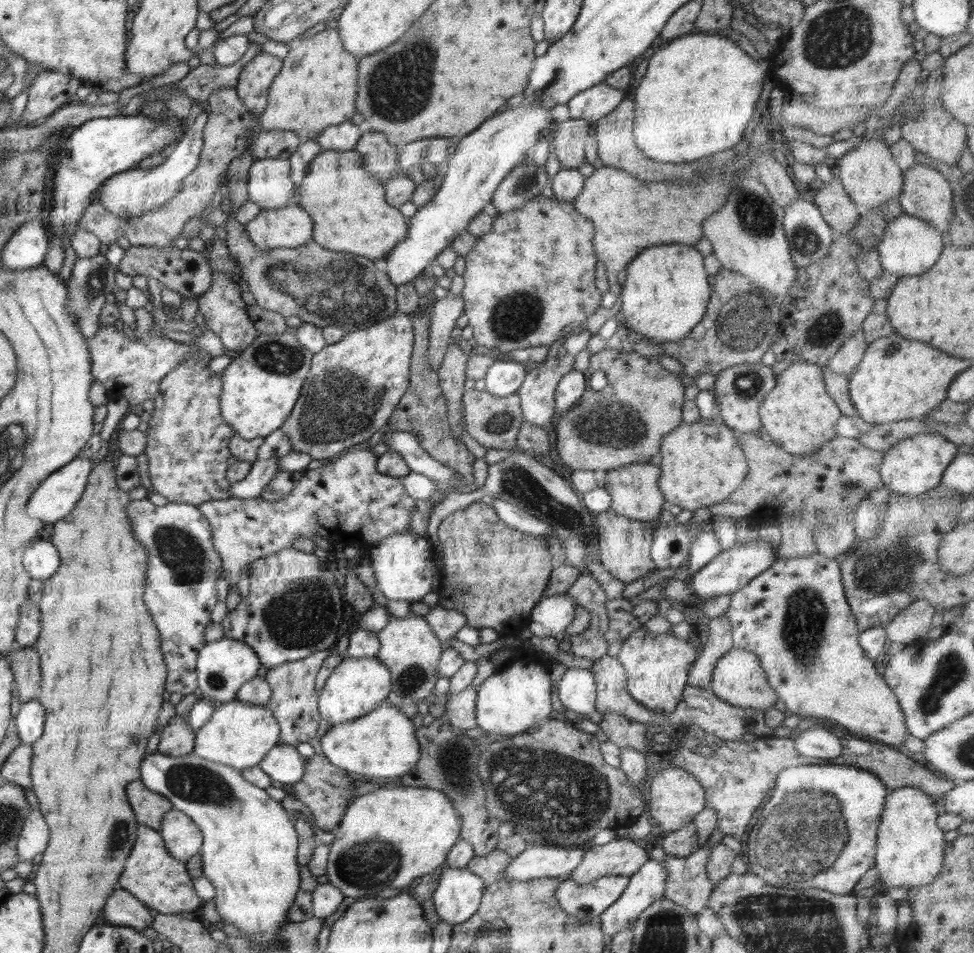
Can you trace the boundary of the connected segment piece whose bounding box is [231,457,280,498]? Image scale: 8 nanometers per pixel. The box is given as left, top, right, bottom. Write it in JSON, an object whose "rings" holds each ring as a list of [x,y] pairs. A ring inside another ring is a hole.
{"rings":[[[256,460],[248,476],[231,485],[231,496],[242,498],[260,497],[262,491],[268,486],[272,476],[278,473],[278,460]]]}

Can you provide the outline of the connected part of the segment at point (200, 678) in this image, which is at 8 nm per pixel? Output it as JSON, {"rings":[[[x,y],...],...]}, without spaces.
{"rings":[[[223,637],[220,640],[206,642],[198,653],[195,665],[200,697],[221,704],[235,700],[239,688],[257,676],[261,662],[255,650],[246,643]]]}

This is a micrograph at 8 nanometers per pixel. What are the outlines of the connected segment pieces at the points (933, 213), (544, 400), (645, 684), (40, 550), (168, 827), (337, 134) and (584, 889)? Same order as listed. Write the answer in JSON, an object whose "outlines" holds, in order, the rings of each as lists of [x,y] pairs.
{"outlines":[[[[918,163],[903,170],[903,189],[897,196],[902,210],[936,227],[942,234],[949,231],[953,217],[952,184],[933,165]]],[[[582,328],[576,331],[574,336],[568,338],[565,341],[563,351],[549,360],[545,360],[542,364],[536,366],[530,366],[529,371],[526,374],[526,378],[522,381],[520,389],[517,394],[521,403],[523,420],[528,421],[537,427],[542,427],[544,430],[548,430],[548,427],[554,424],[554,418],[557,414],[555,410],[555,392],[558,388],[558,383],[562,380],[564,374],[568,374],[570,370],[574,370],[574,363],[577,354],[582,350],[586,350],[589,340],[592,338],[590,331]]],[[[640,628],[623,640],[616,657],[627,674],[625,688],[628,694],[652,712],[672,714],[681,701],[696,656],[696,648],[688,640],[678,638],[670,632],[654,635]]],[[[40,538],[26,550],[23,565],[31,571],[32,578],[45,581],[60,568],[61,558],[50,540]]],[[[172,809],[164,814],[158,832],[168,852],[181,861],[192,858],[203,845],[200,829],[182,811]]],[[[351,120],[328,126],[315,137],[322,150],[347,151],[355,148],[358,139],[365,133],[364,126],[355,126]]],[[[569,876],[563,878],[562,884],[555,890],[558,906],[566,914],[581,920],[599,917],[618,900],[630,882],[628,877],[610,876],[580,885],[570,880]]]]}

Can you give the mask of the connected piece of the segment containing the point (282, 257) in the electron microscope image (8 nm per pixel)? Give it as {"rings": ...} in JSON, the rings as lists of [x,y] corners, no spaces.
{"rings":[[[247,148],[238,158],[235,158],[227,168],[226,193],[232,201],[231,211],[234,214],[225,222],[226,240],[225,245],[235,258],[240,270],[241,278],[248,284],[250,294],[256,299],[260,308],[278,312],[282,316],[298,316],[304,323],[310,323],[323,329],[329,325],[338,325],[345,332],[363,326],[370,327],[397,312],[397,287],[387,277],[387,274],[378,270],[374,261],[365,256],[348,253],[347,251],[336,252],[322,248],[314,241],[306,245],[300,245],[293,249],[269,249],[260,250],[250,242],[243,224],[235,219],[235,213],[245,203],[248,195],[246,192],[247,172],[249,166],[256,160],[252,152]]]}

